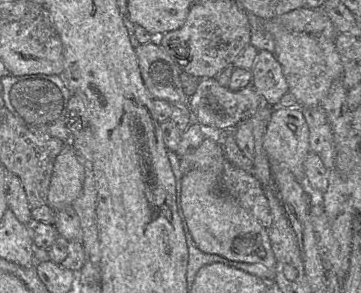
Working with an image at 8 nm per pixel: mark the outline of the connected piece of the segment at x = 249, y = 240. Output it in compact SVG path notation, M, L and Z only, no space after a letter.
M192 170L176 181L177 211L198 249L230 261L261 264L276 274L277 263L268 231L255 217L220 188L219 176L212 171Z

